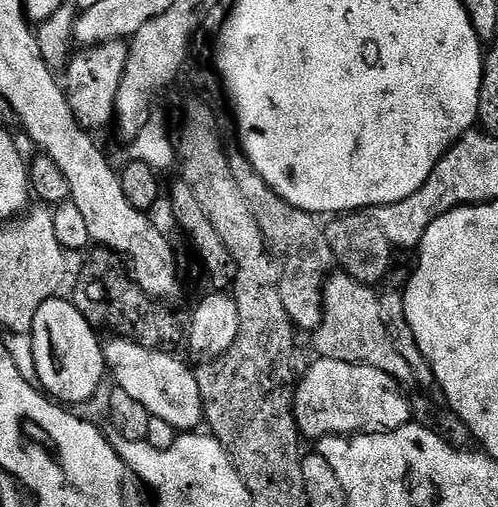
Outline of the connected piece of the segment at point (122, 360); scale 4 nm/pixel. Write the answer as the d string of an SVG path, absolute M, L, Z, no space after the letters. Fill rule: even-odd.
M114 336L111 342L107 341L103 345L104 360L109 377L114 377L113 385L119 390L128 392L128 396L132 396L141 402L147 398L150 402L154 402L154 410L158 410L158 406L162 406L161 420L170 418L171 422L178 422L175 430L182 432L182 402L194 402L198 397L198 379L193 369L189 370L184 363L178 358L173 358L170 352L155 352L136 345L135 342L128 342L121 336ZM146 378L150 382L154 382L157 378L162 378L162 382L166 387L150 386L146 390Z

